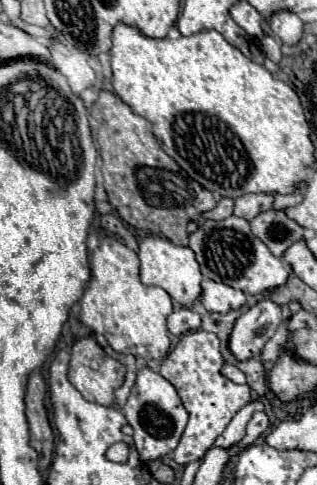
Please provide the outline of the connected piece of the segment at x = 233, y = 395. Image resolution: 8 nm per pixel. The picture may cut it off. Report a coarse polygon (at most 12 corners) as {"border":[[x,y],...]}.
{"border":[[181,336],[159,374],[189,410],[173,460],[201,460],[251,388],[221,376],[219,338]]}

